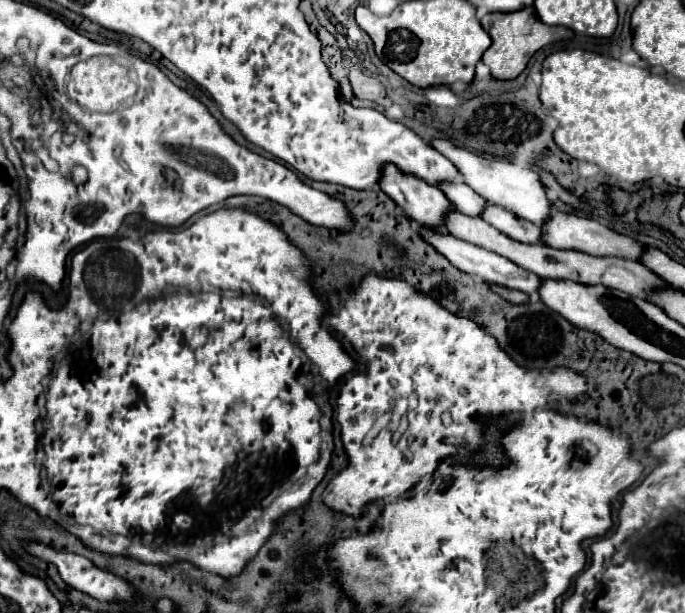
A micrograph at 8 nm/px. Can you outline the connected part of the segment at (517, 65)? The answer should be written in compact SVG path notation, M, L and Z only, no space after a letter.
M533 8L507 12L507 14L505 12L489 12L481 18L481 26L491 36L491 48L485 50L483 62L491 68L491 76L497 78L497 80L517 78L525 70L525 66L527 66L529 58L533 56L533 52L537 52L545 44L553 44L553 42L559 42L559 40L571 40L573 38L573 32L569 28L543 24L535 16Z

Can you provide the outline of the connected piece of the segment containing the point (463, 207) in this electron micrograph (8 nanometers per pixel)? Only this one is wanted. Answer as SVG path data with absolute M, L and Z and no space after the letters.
M447 182L441 186L441 190L445 192L445 196L451 200L451 204L467 214L467 216L481 216L483 208L487 206L487 200L483 200L483 196L475 194L467 184L463 182Z

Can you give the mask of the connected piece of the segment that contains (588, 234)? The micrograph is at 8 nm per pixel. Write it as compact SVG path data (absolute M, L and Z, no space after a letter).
M555 212L543 224L543 238L545 238L545 244L551 246L551 248L577 250L577 252L585 252L585 254L591 254L591 256L617 256L617 258L635 260L635 262L639 262L639 256L643 256L643 248L645 248L645 244L641 244L639 240L617 234L615 230L599 224L597 220L579 218L579 216L563 214L563 212Z

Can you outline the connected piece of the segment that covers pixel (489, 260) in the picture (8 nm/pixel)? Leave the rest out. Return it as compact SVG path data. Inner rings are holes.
M419 228L419 234L433 246L437 248L443 256L447 256L447 260L457 266L459 270L471 274L471 276L479 276L483 282L489 282L489 284L497 284L497 286L503 286L503 288L509 288L509 290L519 290L519 292L525 292L527 296L535 294L539 290L539 284L541 284L541 276L513 264L511 260L499 256L499 254L493 254L489 250L483 250L475 244L469 244L469 242L463 242L451 234L443 234L443 232L435 232L435 230L427 230L427 228Z

